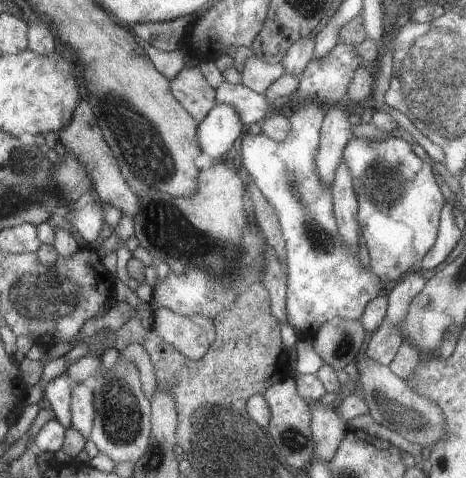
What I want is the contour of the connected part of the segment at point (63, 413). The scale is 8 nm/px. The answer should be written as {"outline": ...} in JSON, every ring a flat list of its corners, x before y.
{"outline":[[66,374,54,377,43,389,50,407,54,410,56,420,66,429,71,427,71,392,70,378]]}

